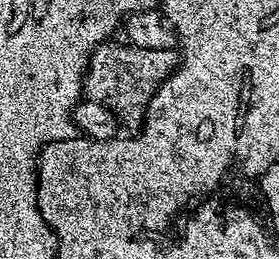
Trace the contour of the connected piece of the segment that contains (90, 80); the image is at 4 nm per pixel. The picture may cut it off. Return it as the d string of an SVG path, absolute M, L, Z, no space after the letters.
M117 41L100 43L93 50L89 67L85 70L85 99L99 101L117 113L122 124L140 124L157 90L173 76L179 66L179 55L174 49L139 49L132 45L120 47Z

